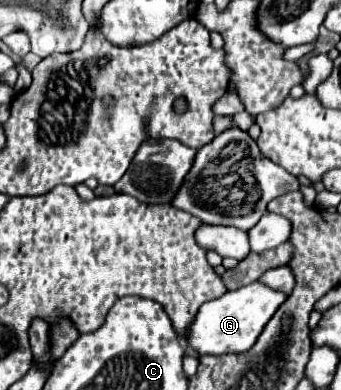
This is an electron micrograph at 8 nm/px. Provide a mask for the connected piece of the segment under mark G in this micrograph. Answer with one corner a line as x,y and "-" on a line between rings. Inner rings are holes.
250,283
236,291
226,291
222,297
208,301
200,307
190,329
186,331
186,345
198,355
224,355
224,353
244,353
254,347
264,325
282,305
288,295
278,293
262,283

